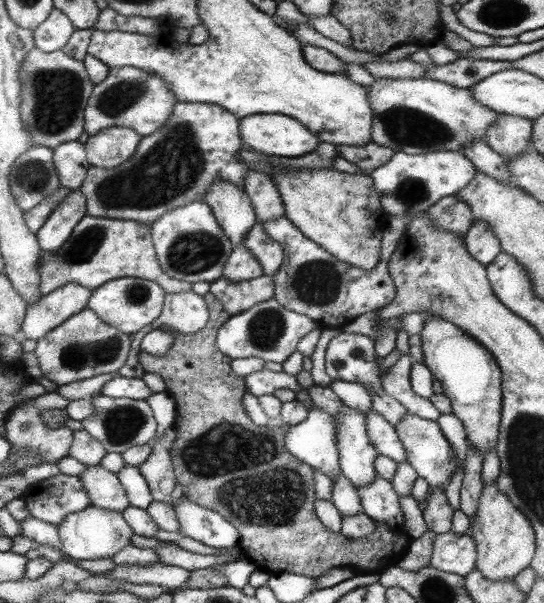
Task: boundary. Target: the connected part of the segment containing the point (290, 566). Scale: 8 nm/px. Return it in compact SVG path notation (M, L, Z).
M209 292L202 295L202 298L204 298L204 302L205 302L205 305L207 306L207 311L209 314L208 321L206 321L206 325L204 325L202 329L190 334L180 334L176 332L176 330L171 330L170 328L165 328L165 326L163 326L162 329L168 329L169 331L172 331L174 334L174 343L172 343L172 345L168 347L168 353L164 353L158 356L148 354L142 350L140 350L140 353L138 353L139 366L142 368L142 371L144 373L156 374L160 379L164 380L164 384L166 386L165 392L173 399L175 404L176 414L174 417L174 434L176 434L176 437L174 437L174 441L172 441L172 447L170 447L170 462L172 462L172 468L174 468L174 478L176 479L178 487L182 488L182 495L186 497L188 500L192 501L192 503L197 504L198 506L207 508L208 510L216 511L221 517L224 517L235 528L235 530L238 531L238 534L240 535L239 540L241 545L243 546L246 558L248 560L252 560L252 562L258 568L262 570L268 570L269 573L282 572L282 573L288 573L288 574L300 574L302 576L307 576L307 578L310 578L310 579L316 579L318 575L323 574L326 570L329 570L332 567L346 567L348 569L352 569L356 574L360 574L360 573L375 573L375 572L378 573L384 569L388 569L388 567L393 567L394 565L396 565L398 563L398 560L400 560L400 558L402 558L403 554L405 553L408 543L411 541L411 536L403 533L403 527L391 527L390 525L387 525L386 523L383 523L382 521L374 521L374 529L372 529L372 533L368 533L362 537L352 539L352 538L344 537L344 535L342 535L340 531L334 533L326 529L326 527L322 525L322 522L320 522L320 519L318 519L318 517L315 515L315 508L314 508L315 484L314 484L314 474L312 474L312 471L314 471L314 469L309 467L307 464L304 464L304 462L300 462L298 458L294 458L294 456L292 456L288 452L288 450L286 450L286 444L284 444L284 433L286 433L286 427L288 427L287 424L272 422L270 425L267 425L267 426L256 426L256 424L254 424L252 420L248 418L248 415L246 414L246 412L244 412L242 397L244 396L244 393L247 392L247 390L246 390L243 378L240 376L236 376L232 373L232 370L230 367L231 358L222 354L216 348L216 345L215 345L217 330L224 324L224 322L226 322L226 320L228 320L228 317L229 317L228 313L226 313L226 311L222 309L222 305L220 304L220 301L217 301L216 297L214 297L214 295L210 294Z

